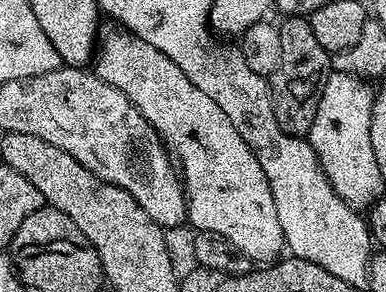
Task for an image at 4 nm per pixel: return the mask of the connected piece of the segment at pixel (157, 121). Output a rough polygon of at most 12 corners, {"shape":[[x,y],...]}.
{"shape":[[129,30],[95,72],[179,159],[188,225],[254,264],[286,249],[255,152]]}

